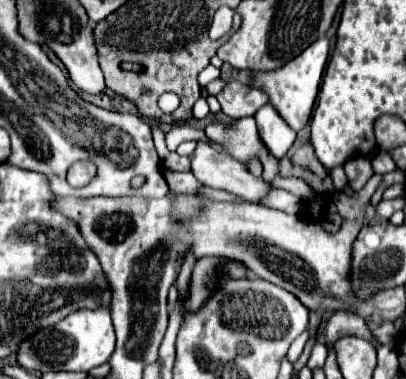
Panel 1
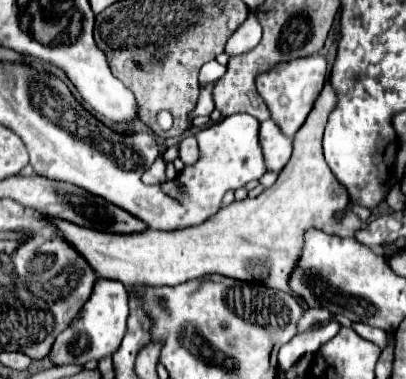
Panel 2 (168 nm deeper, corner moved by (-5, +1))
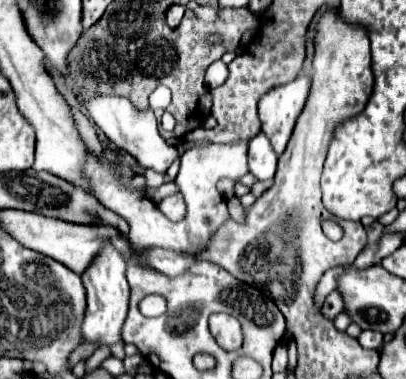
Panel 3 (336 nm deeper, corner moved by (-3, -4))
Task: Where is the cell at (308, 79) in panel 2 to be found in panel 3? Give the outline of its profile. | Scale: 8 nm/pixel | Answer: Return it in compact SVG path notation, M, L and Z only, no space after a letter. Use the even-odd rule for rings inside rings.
M298 76L288 84L268 90L258 102L262 130L272 140L272 146L278 154L286 150L296 120L306 106L310 86L312 86L310 76Z

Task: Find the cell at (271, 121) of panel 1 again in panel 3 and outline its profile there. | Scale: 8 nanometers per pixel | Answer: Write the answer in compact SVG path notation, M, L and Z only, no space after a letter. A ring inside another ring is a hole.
M260 132L248 144L250 174L254 174L258 180L272 180L276 174L276 164L278 164L278 154L274 152L268 136Z

